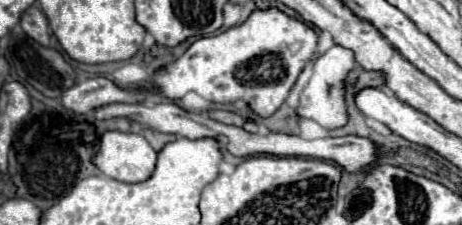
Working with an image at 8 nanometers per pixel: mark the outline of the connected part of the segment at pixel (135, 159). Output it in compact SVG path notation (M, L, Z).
M106 131L98 153L94 155L94 165L112 179L124 183L146 181L156 167L156 151L138 133Z

